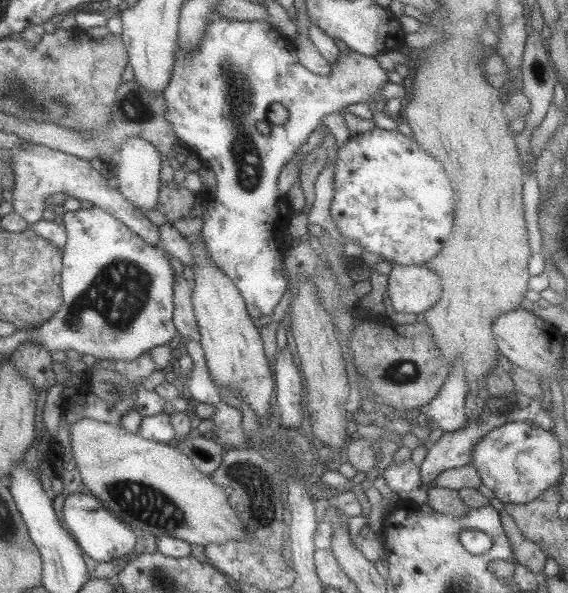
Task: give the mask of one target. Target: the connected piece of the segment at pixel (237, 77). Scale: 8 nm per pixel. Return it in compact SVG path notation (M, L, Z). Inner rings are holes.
M219 18L205 26L197 48L193 48L191 53L185 55L181 48L177 50L171 79L162 93L166 107L164 120L176 139L194 150L203 165L215 174L213 200L198 206L198 214L203 218L200 240L205 244L215 266L238 288L249 318L258 320L260 316L272 314L286 285L282 274L282 258L291 212L285 197L276 188L279 170L322 124L326 114L342 112L344 107L351 104L371 101L388 79L385 70L380 68L373 57L351 50L340 52L338 62L331 65L332 73L329 76L321 77L308 72L297 61L292 41L267 20ZM271 104L281 104L287 110L287 121L269 125L270 132L264 136L257 132L255 125L265 121Z

